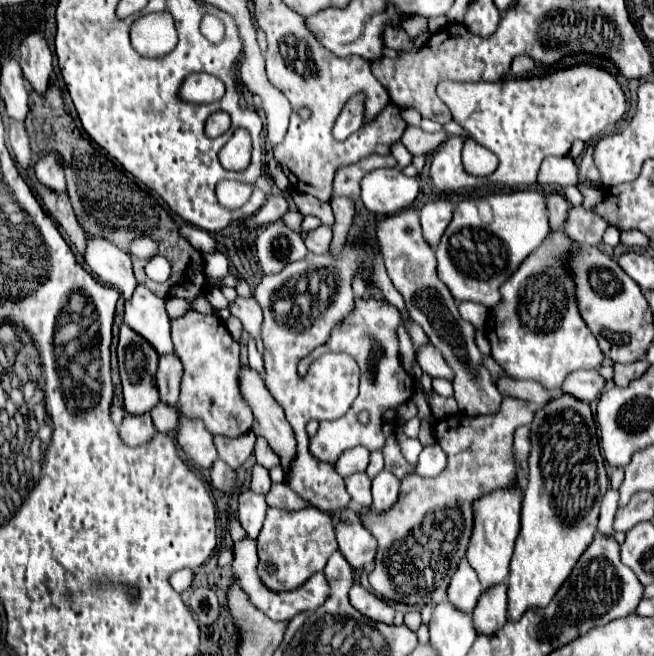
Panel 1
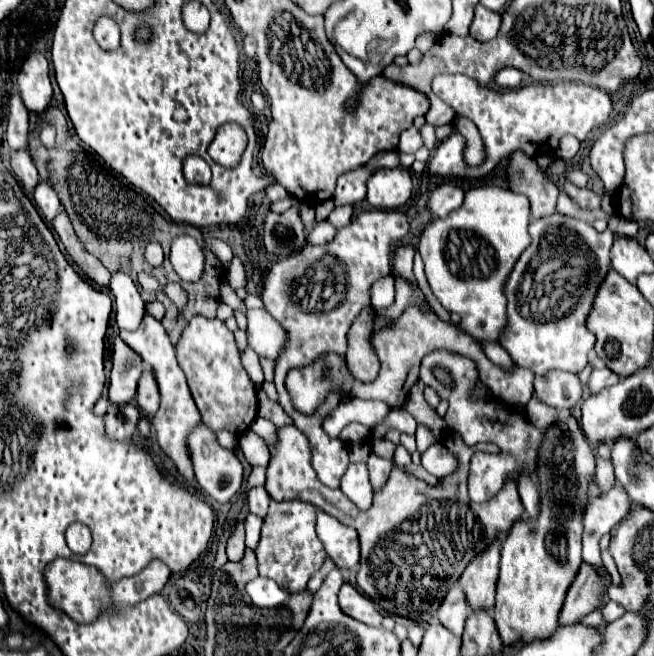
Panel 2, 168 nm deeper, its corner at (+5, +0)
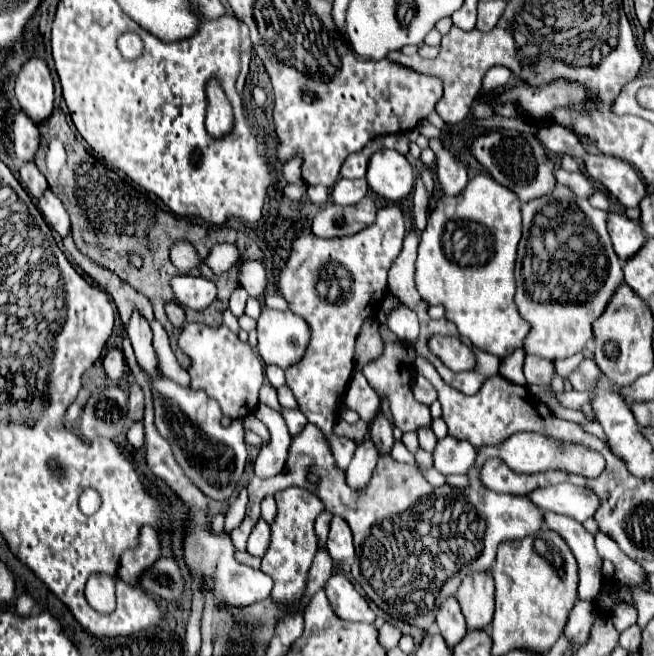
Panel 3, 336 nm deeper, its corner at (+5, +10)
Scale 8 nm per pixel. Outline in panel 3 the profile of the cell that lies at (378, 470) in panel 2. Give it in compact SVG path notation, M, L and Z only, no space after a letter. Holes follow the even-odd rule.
M377 416L371 430L369 430L371 442L375 442L379 456L385 456L393 448L393 426L385 416Z

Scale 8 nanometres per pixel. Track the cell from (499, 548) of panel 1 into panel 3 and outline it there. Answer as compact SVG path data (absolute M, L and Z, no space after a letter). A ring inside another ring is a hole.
M481 570L477 574L467 574L467 578L463 578L457 590L457 600L467 620L467 628L469 630L485 628L493 618L495 602L495 586L491 572Z

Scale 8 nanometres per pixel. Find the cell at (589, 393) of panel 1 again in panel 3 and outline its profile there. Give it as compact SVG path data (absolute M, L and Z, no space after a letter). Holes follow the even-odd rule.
M525 356L525 366L523 366L527 384L537 384L537 386L545 386L553 382L553 374L555 374L555 364L547 358L539 358L539 356Z

